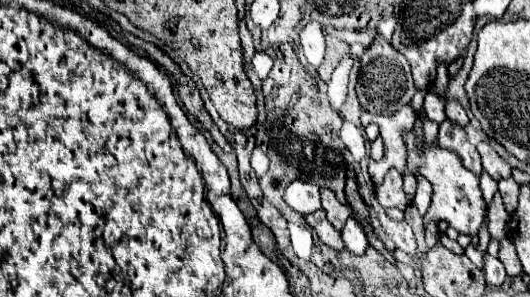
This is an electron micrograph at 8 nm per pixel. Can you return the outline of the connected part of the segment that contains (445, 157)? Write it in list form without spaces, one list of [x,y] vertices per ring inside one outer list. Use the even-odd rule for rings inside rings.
[[[410,132],[406,136],[406,144],[408,144],[408,172],[420,172],[422,176],[426,176],[432,186],[434,186],[434,196],[432,196],[432,204],[426,212],[424,224],[432,224],[432,222],[440,222],[446,220],[452,228],[456,228],[459,233],[469,235],[471,237],[478,234],[481,226],[484,223],[484,216],[486,216],[486,202],[482,198],[480,186],[478,186],[478,178],[468,172],[460,158],[450,152],[444,150],[440,146],[426,146],[424,144],[424,152],[418,154],[416,150],[416,142],[414,142],[414,134]]]

